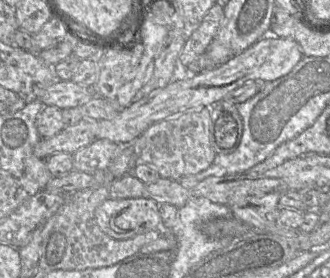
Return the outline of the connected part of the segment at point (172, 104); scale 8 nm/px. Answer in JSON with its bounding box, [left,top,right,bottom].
[96,37,302,145]

